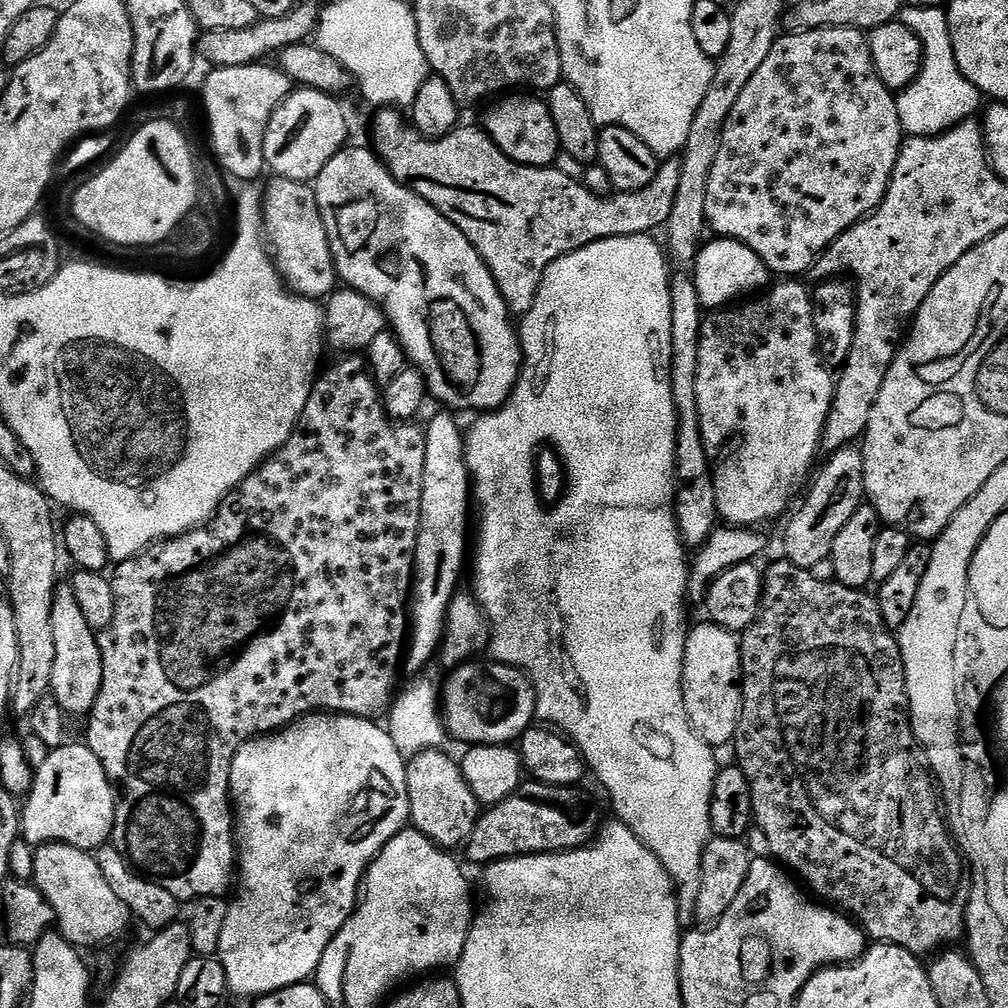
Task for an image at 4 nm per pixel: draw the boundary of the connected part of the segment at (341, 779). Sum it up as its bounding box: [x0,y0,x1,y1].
[218,712,410,998]

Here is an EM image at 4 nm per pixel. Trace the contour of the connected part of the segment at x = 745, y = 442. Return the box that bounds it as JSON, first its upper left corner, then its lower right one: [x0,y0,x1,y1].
[696,278,836,528]

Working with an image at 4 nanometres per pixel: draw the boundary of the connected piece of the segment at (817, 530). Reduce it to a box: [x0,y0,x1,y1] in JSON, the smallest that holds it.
[782,446,866,569]

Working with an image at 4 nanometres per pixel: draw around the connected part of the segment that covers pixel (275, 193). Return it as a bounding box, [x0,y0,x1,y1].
[262,176,338,301]

